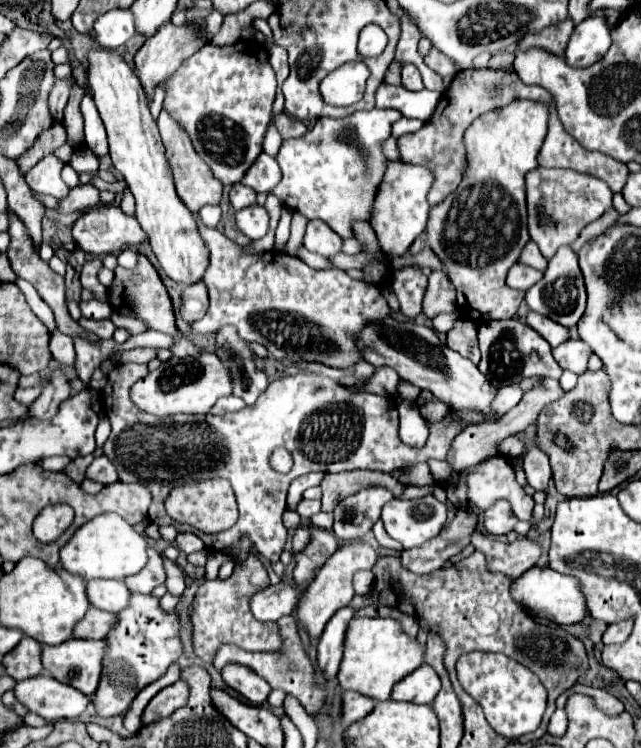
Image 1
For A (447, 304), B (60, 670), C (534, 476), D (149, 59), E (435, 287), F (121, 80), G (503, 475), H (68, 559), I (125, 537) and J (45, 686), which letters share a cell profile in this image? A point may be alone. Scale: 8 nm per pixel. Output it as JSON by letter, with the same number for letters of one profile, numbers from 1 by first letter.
{"A":1,"B":2,"C":3,"D":4,"E":1,"F":5,"G":6,"H":7,"I":7,"J":8}

